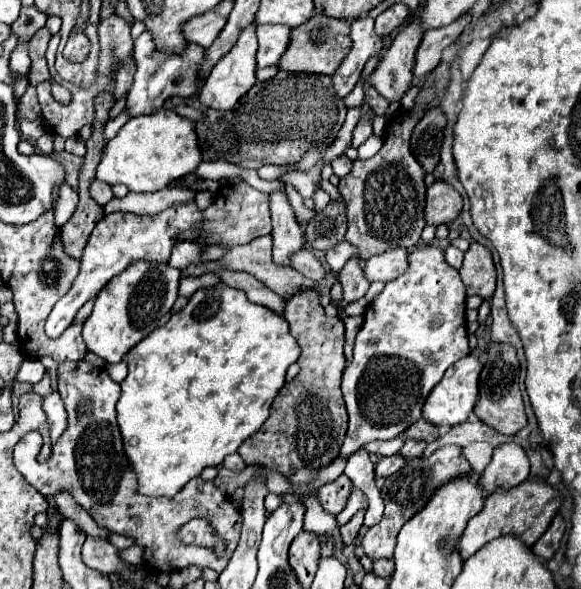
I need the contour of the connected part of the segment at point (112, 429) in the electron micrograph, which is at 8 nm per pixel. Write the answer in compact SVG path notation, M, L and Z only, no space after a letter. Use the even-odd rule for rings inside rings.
M85 359L59 363L57 375L59 393L69 413L69 425L63 437L59 437L59 443L53 447L53 457L45 463L39 463L37 467L19 469L23 477L43 495L53 495L59 489L67 489L75 497L75 501L79 501L79 505L83 505L83 509L91 513L99 527L135 539L135 543L143 547L143 563L147 569L151 569L153 563L153 567L157 567L161 573L171 573L175 569L195 565L201 569L209 567L221 573L239 541L241 511L233 507L229 497L221 493L221 489L213 481L203 481L201 477L191 479L175 497L139 495L137 473L123 451L123 437L115 419L115 403L121 395L119 383L115 383L103 367L95 367ZM83 399L91 407L87 413L79 411ZM87 445L91 445L91 477L83 477L81 473L85 471L85 467L89 469ZM193 517L207 519L213 529L225 539L225 557L215 557L205 547L187 547L175 539L179 527Z

